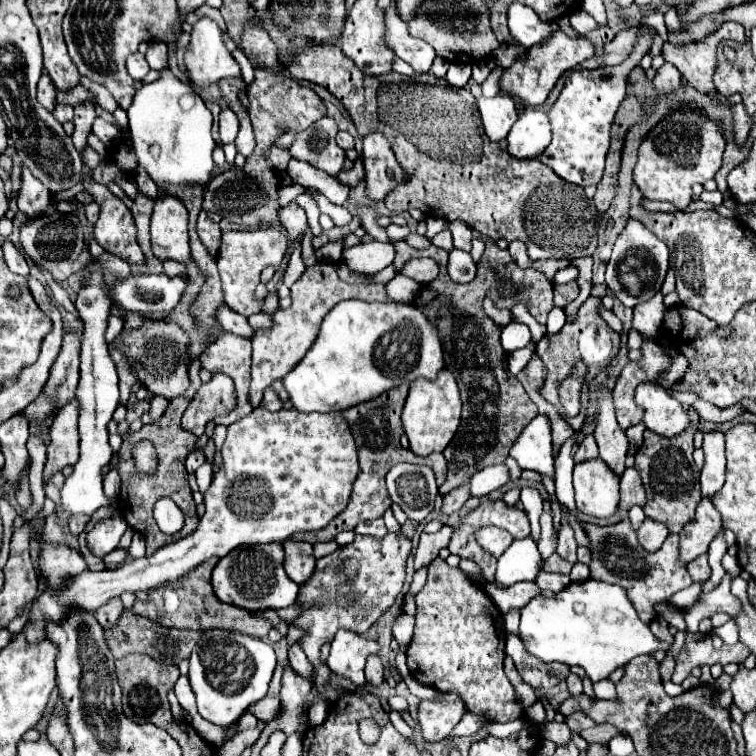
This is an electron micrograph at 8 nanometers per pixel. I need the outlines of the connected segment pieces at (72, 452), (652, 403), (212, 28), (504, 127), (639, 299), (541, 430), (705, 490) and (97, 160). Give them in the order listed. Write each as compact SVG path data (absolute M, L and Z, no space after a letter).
M71 399L61 407L51 423L51 447L47 449L47 463L43 479L49 479L55 471L61 471L67 465L73 465L79 459L79 437L77 437L77 419L79 403Z
M641 383L635 391L635 399L645 409L643 423L657 435L675 437L693 427L689 413L661 385Z
M203 17L193 25L185 65L197 87L207 87L213 81L241 75L239 63L223 43L221 27L209 17Z
M497 95L493 99L479 97L477 107L479 107L487 137L491 141L505 139L513 123L517 121L517 109L515 109L513 99L509 95Z
M627 219L627 225L621 231L621 235L617 237L611 259L607 263L605 283L613 291L613 295L625 307L633 309L635 305L649 301L651 297L655 297L655 293L661 291L667 269L669 269L667 245L637 219Z
M537 415L515 439L509 455L519 463L521 469L539 471L553 477L553 455L551 455L551 427L549 419Z
M721 431L703 433L702 449L705 455L705 467L699 479L701 493L713 497L725 483L724 433Z
M87 147L87 149L85 149L85 153L83 153L83 161L85 161L85 165L87 165L89 169L95 169L95 167L99 167L99 165L101 165L103 157L101 157L95 149Z

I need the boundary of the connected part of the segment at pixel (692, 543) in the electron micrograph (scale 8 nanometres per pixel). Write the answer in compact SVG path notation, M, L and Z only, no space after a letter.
M703 497L701 503L697 505L697 515L693 521L689 521L683 531L679 533L681 537L681 561L689 563L689 559L695 559L703 553L707 553L709 543L719 535L721 531L721 515L713 507L709 497Z

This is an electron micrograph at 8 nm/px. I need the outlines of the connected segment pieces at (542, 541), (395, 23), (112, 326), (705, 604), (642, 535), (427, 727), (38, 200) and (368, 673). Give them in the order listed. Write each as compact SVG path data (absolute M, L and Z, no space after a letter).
M545 512L542 516L548 516L548 524L542 524L542 531L539 539L539 551L541 551L541 557L547 559L549 555L553 555L553 553L556 552L557 534L554 532L552 516Z
M391 2L385 10L385 25L385 41L395 55L407 61L415 71L427 73L435 59L435 49L429 43L409 35L407 23L396 12L396 2Z
M111 315L111 317L109 317L108 327L105 335L107 343L112 343L121 333L122 328L123 328L122 318Z
M725 575L725 579L719 583L717 589L713 589L711 593L703 593L701 599L693 607L689 607L689 609L683 611L685 613L685 621L687 621L687 629L691 633L699 629L699 621L703 617L711 617L713 613L723 611L731 619L735 619L739 615L741 601L735 595L731 595L731 591L729 591L731 581L729 575Z
M647 517L647 519L641 523L641 527L637 529L637 535L639 535L639 543L641 543L647 551L657 551L657 549L663 545L665 537L669 535L669 531L667 531L665 523Z
M439 691L439 699L419 703L419 727L427 741L441 741L451 735L455 725L467 713L463 699L457 693Z
M23 165L21 171L21 189L17 195L17 207L27 217L33 217L35 213L43 211L47 203L51 201L51 191L31 175L31 171Z
M371 655L367 659L367 665L365 665L365 679L369 685L373 687L379 687L383 683L383 665L381 665L381 659L377 655Z

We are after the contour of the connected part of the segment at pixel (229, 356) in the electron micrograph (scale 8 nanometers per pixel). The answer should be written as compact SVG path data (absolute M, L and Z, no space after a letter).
M225 333L217 339L217 343L209 345L199 355L203 369L207 371L223 371L235 383L237 403L225 415L217 417L217 425L231 425L243 417L247 417L253 407L249 403L249 379L251 379L251 341L233 333Z

